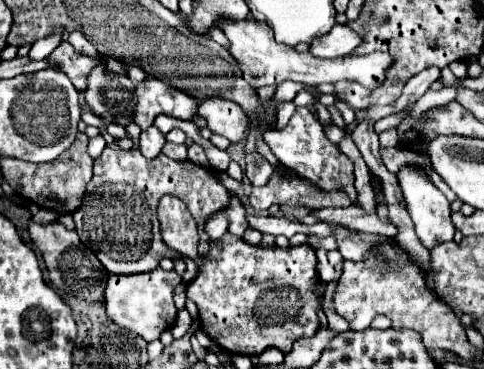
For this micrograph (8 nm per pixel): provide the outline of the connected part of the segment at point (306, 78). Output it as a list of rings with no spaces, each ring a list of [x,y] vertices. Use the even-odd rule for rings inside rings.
[[[256,19],[222,21],[220,29],[226,33],[226,37],[232,43],[230,53],[236,57],[240,69],[244,69],[244,79],[256,89],[264,85],[278,85],[288,79],[310,87],[348,79],[348,81],[358,81],[366,89],[376,89],[382,85],[386,71],[394,65],[394,59],[382,51],[374,51],[368,55],[344,55],[336,59],[322,59],[322,57],[314,57],[312,53],[298,53],[294,47],[276,43],[276,39],[272,37],[272,29],[268,29],[268,25]]]

